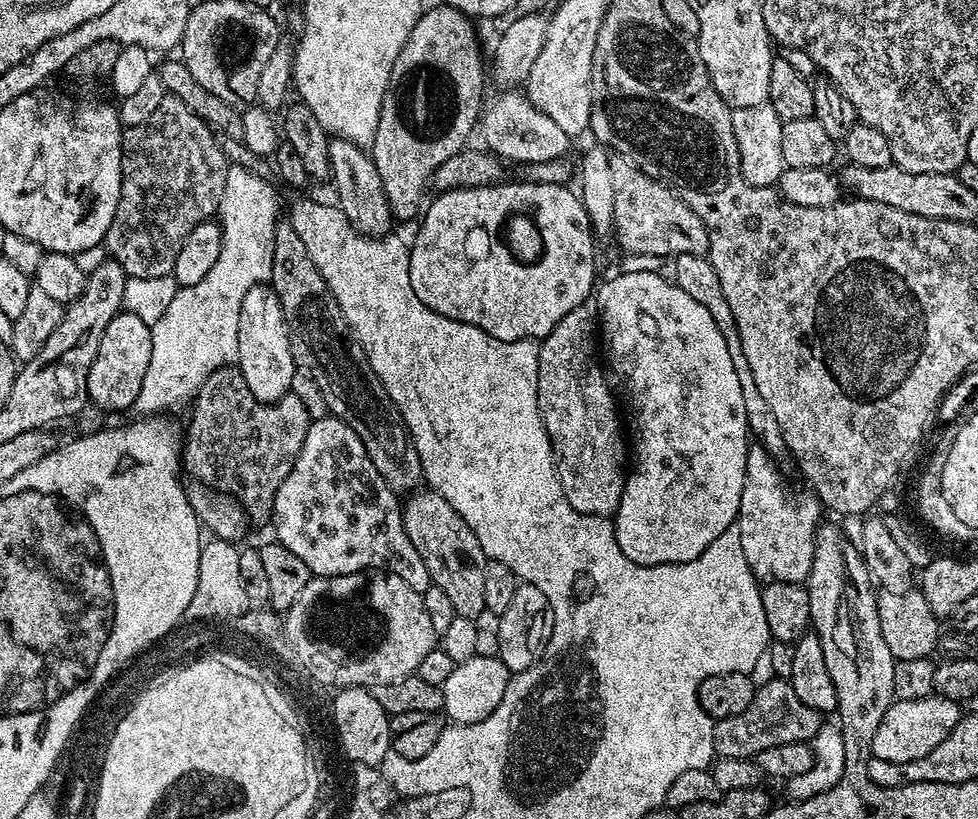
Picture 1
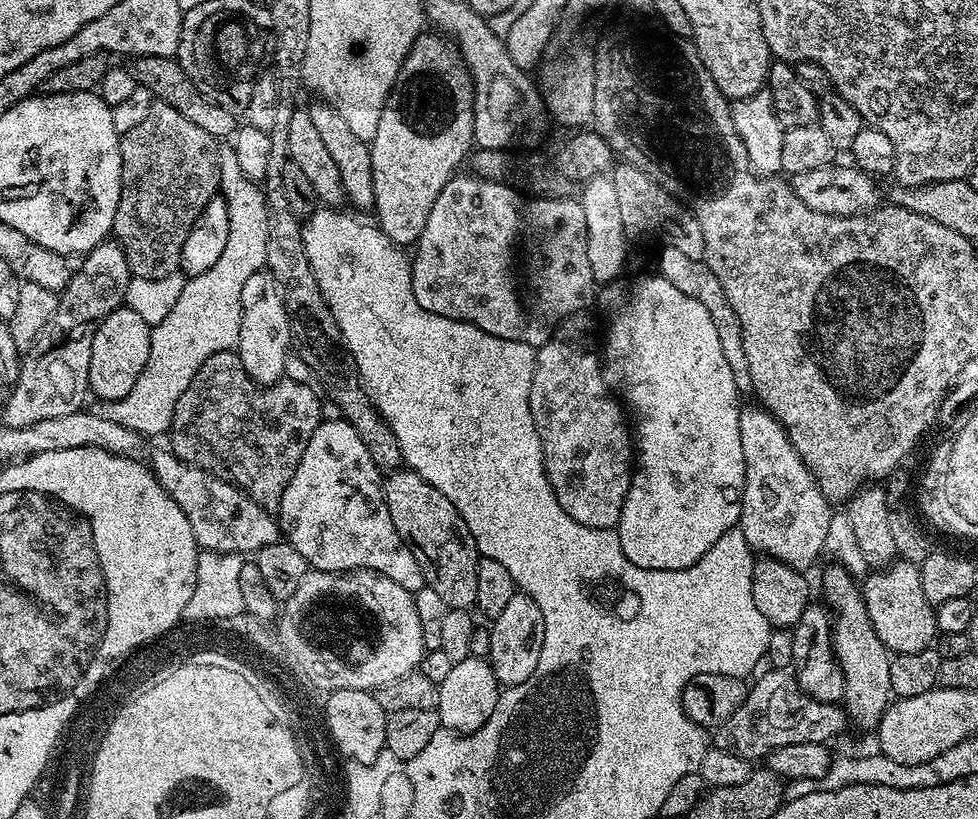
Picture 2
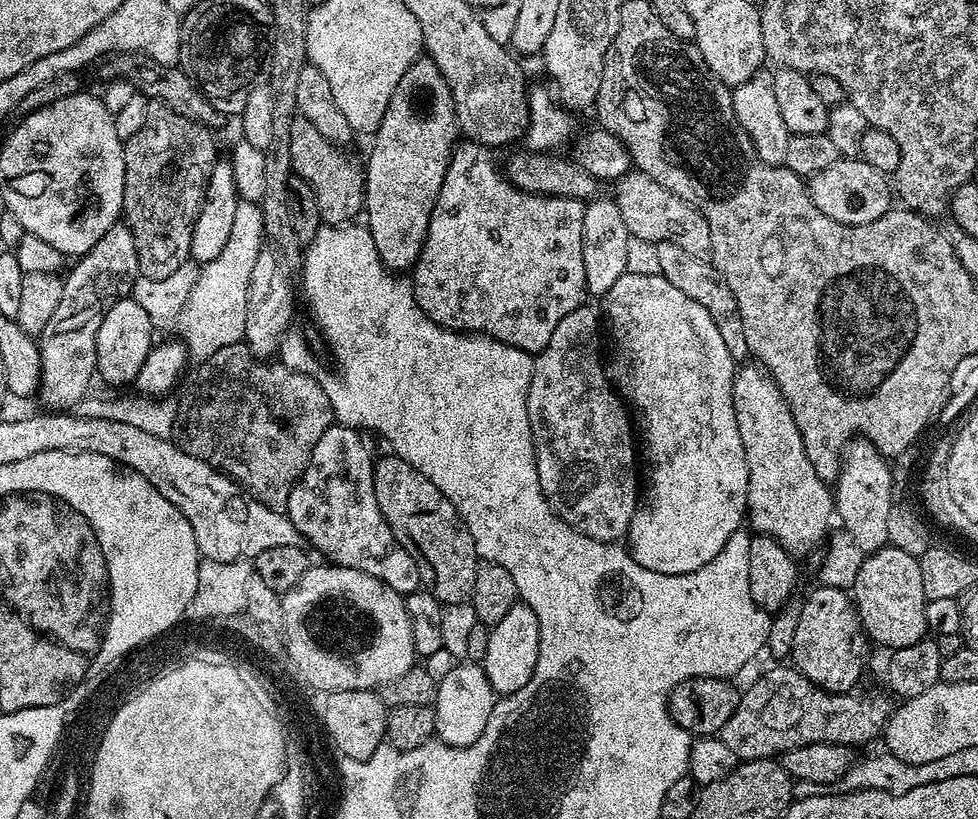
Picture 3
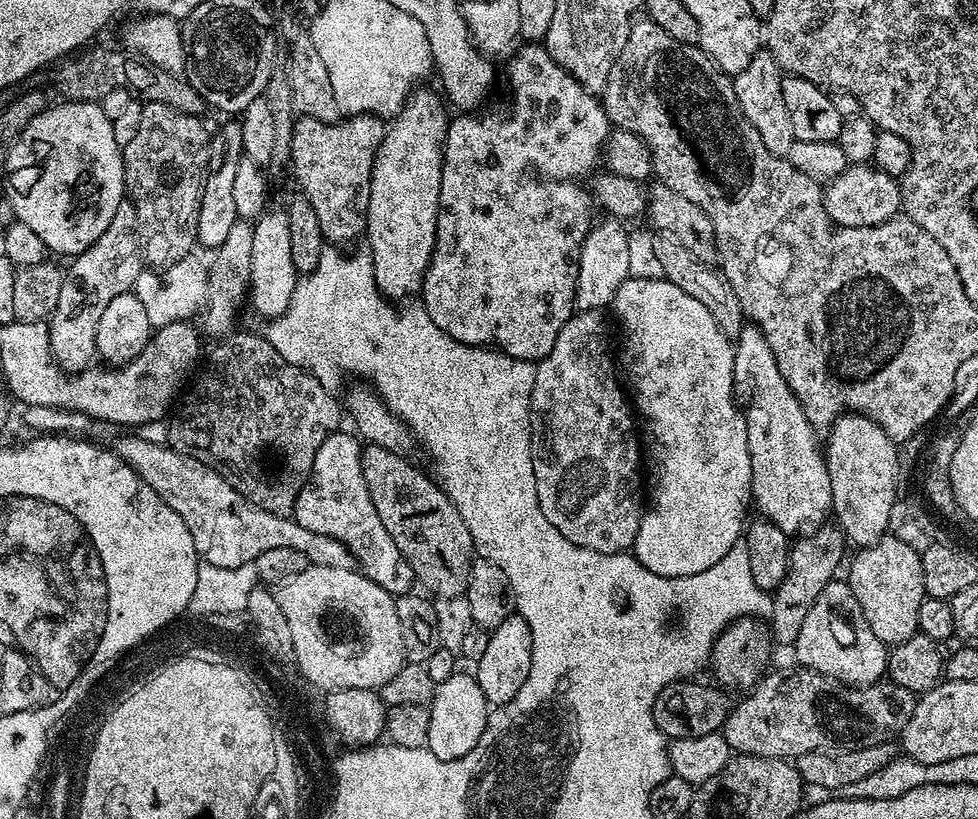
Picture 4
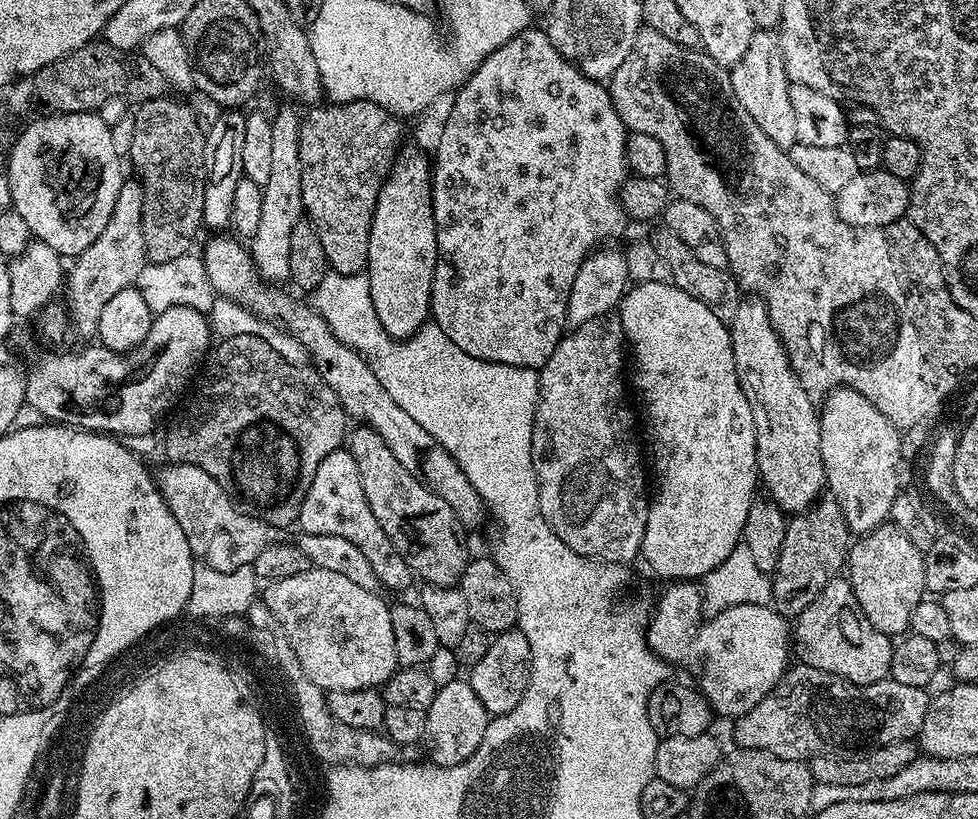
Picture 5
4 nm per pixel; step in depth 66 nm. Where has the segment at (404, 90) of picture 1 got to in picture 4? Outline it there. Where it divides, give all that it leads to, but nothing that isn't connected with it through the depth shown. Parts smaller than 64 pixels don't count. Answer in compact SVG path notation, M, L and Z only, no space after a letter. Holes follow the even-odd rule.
M423 88L409 96L404 109L397 116L393 116L385 127L370 178L366 248L372 254L370 267L374 270L378 290L392 302L404 302L400 300L406 299L407 296L415 297L419 293L420 287L424 284L426 270L432 261L432 252L436 248L436 223L442 194L444 139L448 133L450 112L439 95L436 97L430 89Z

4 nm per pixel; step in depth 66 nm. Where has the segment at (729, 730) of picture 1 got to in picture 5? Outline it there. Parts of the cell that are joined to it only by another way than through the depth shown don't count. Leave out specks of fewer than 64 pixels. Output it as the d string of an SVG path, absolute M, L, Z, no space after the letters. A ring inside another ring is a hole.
M796 662L785 671L783 678L774 686L774 690L770 694L766 694L766 698L762 698L762 702L758 702L758 706L754 706L754 710L750 710L745 716L739 717L735 721L737 740L735 743L742 748L766 750L770 754L778 754L778 758L790 758L791 760L802 760L805 762L811 760L819 752L842 752L845 754L869 752L871 748L886 746L886 742L902 742L903 740L911 740L919 737L920 731L922 730L922 722L926 722L929 703L929 693L918 686L906 686L902 682L891 678L885 678L873 684L851 684L848 680L841 680L839 676L830 674L826 670L818 670L809 664Z

